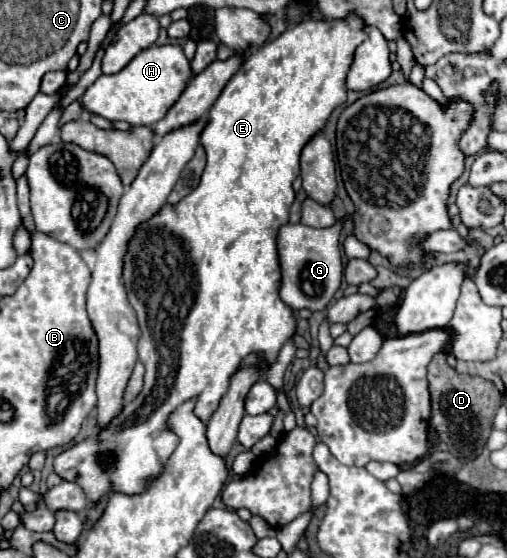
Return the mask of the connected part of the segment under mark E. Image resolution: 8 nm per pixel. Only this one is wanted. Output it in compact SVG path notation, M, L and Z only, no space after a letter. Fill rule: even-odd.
M353 16L349 20L329 22L303 20L291 30L287 28L277 40L257 48L227 82L209 110L207 124L201 130L207 166L197 190L173 206L165 204L157 216L137 228L135 238L129 242L123 284L141 326L137 354L145 366L143 390L105 428L67 448L53 462L55 474L79 484L91 504L117 492L127 496L143 494L147 484L163 472L177 446L177 436L167 426L169 414L193 398L197 418L207 422L229 390L229 380L241 362L249 354L257 354L261 356L261 368L267 370L277 362L283 344L295 334L295 314L279 296L281 266L275 244L277 232L281 224L289 222L289 208L295 200L291 184L299 176L297 156L301 156L301 144L317 128L323 130L329 114L347 100L345 76L355 48L365 40L363 26ZM103 454L113 456L109 460L113 466L111 472L99 460Z

